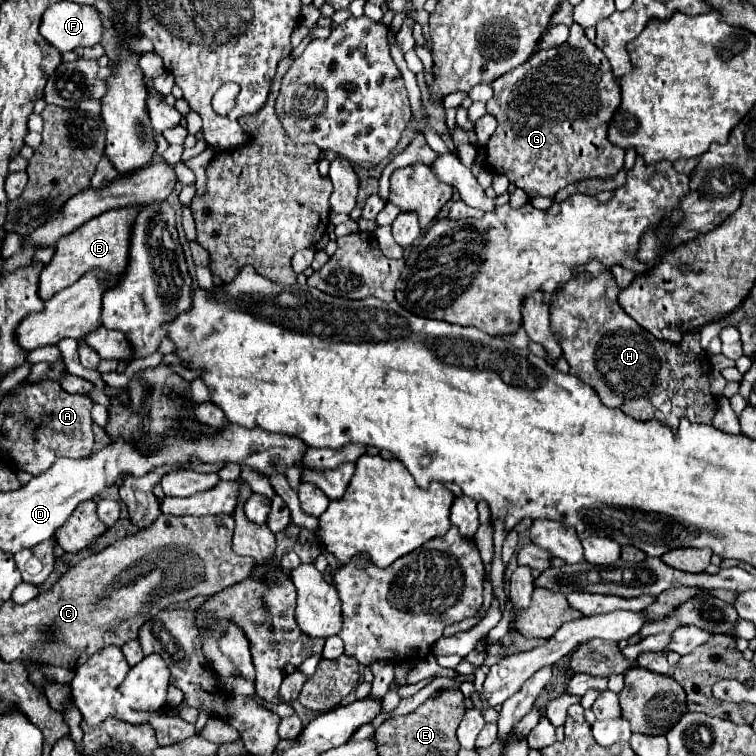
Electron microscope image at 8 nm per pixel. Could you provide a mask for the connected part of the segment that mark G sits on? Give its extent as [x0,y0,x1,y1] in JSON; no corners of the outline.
[486,25,624,197]

